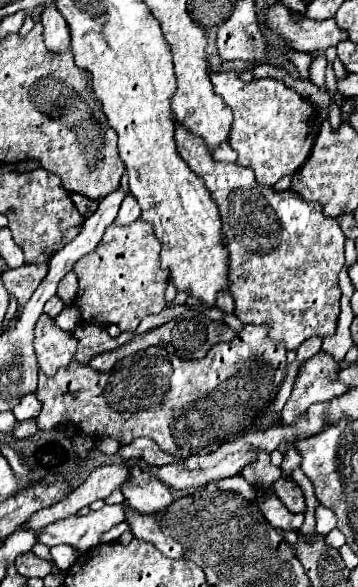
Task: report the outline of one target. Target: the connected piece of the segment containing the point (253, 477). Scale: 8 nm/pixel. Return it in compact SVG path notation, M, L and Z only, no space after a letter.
M263 451L263 455L259 455L259 459L255 459L255 463L251 463L251 467L243 467L243 471L241 471L241 477L247 483L251 483L251 485L259 483L263 487L271 487L281 475L283 475L281 467L271 465L269 455L265 451Z

